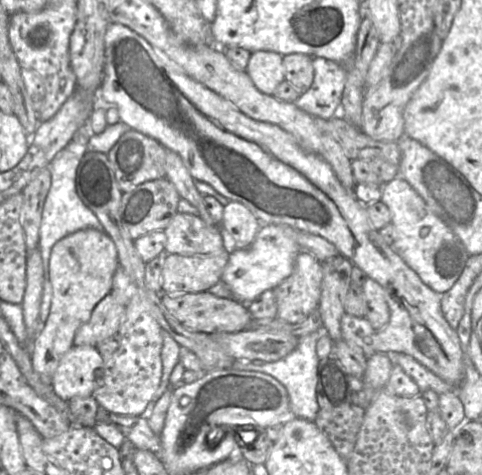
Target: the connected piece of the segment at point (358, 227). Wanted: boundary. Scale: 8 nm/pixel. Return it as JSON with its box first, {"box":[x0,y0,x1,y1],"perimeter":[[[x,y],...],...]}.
{"box":[95,23,464,387],"perimeter":[[[110,23],[107,27],[104,37],[104,70],[103,78],[100,86],[95,91],[95,108],[97,106],[113,106],[117,109],[120,122],[125,123],[137,132],[140,132],[154,140],[158,141],[165,149],[176,152],[182,159],[184,166],[187,168],[191,176],[197,180],[209,184],[219,194],[229,199],[241,203],[247,207],[262,223],[262,225],[285,224],[300,231],[309,232],[319,235],[330,243],[332,243],[340,254],[349,259],[355,267],[363,270],[368,278],[377,281],[385,291],[386,299],[390,308],[390,321],[382,330],[376,331],[372,340],[372,348],[374,352],[386,353],[392,356],[403,353],[412,356],[434,374],[445,382],[459,387],[464,377],[463,354],[457,331],[453,329],[447,322],[441,307],[442,295],[436,293],[427,285],[425,285],[419,276],[414,272],[395,252],[392,246],[388,245],[379,231],[371,224],[367,206],[361,203],[353,194],[347,190],[337,178],[331,165],[317,154],[305,151],[296,141],[293,135],[280,128],[275,124],[268,122],[256,121],[243,114],[230,101],[218,95],[214,91],[200,84],[199,82],[188,76],[174,61],[172,61],[161,50],[153,47],[144,37],[130,29],[129,27]]]}

